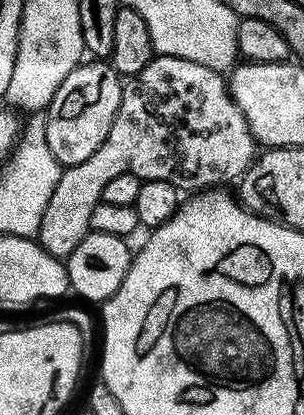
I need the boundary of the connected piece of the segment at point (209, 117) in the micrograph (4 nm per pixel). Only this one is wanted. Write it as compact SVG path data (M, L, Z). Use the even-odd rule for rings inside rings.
M158 54L123 85L118 111L112 120L112 128L108 128L108 136L104 136L104 144L100 144L100 148L96 148L88 160L80 160L80 164L63 169L48 199L48 208L44 208L44 220L40 220L36 240L52 256L63 260L69 258L72 248L76 248L82 237L91 231L92 208L102 201L104 187L123 172L132 172L132 176L141 178L143 182L164 180L182 192L201 192L226 184L222 182L233 183L241 179L255 156L256 143L246 117L230 95L227 79L204 64Z

